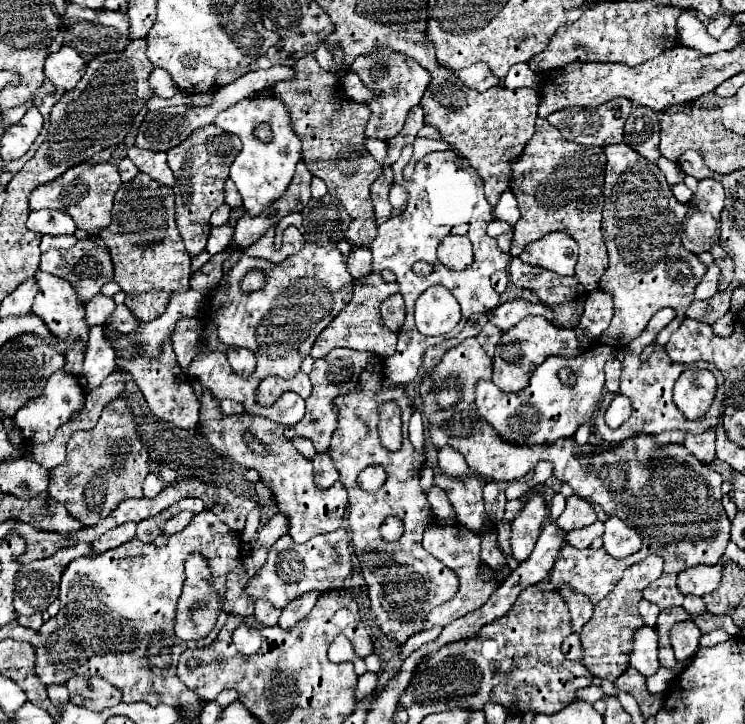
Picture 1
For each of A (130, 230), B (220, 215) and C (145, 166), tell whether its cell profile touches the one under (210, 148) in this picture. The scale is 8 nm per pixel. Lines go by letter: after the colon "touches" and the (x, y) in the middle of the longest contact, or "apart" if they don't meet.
A: touches (176, 225)
B: touches (213, 212)
C: touches (170, 169)

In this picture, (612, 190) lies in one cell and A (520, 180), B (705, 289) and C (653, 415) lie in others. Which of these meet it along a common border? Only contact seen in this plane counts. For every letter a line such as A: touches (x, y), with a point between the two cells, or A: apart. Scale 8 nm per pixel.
A: touches (602, 216)
B: touches (699, 282)
C: touches (647, 325)

